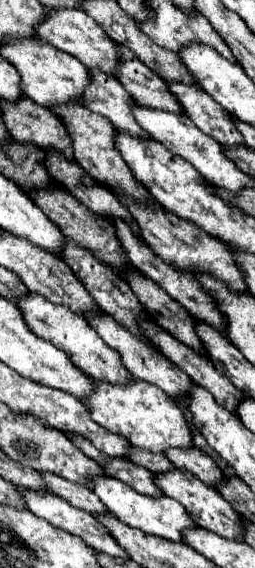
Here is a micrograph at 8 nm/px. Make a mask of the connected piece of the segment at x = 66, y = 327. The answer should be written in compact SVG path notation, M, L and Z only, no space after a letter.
M28 293L24 299L18 301L20 311L24 313L24 319L28 323L28 327L42 339L50 341L52 345L56 345L58 349L62 349L72 363L82 369L86 375L90 375L96 381L108 381L114 385L122 385L122 383L130 383L132 375L128 373L128 369L122 365L120 355L108 347L98 333L88 325L88 321L72 311L68 311L68 307L62 305L54 305L50 301L46 301L42 295L36 293Z

